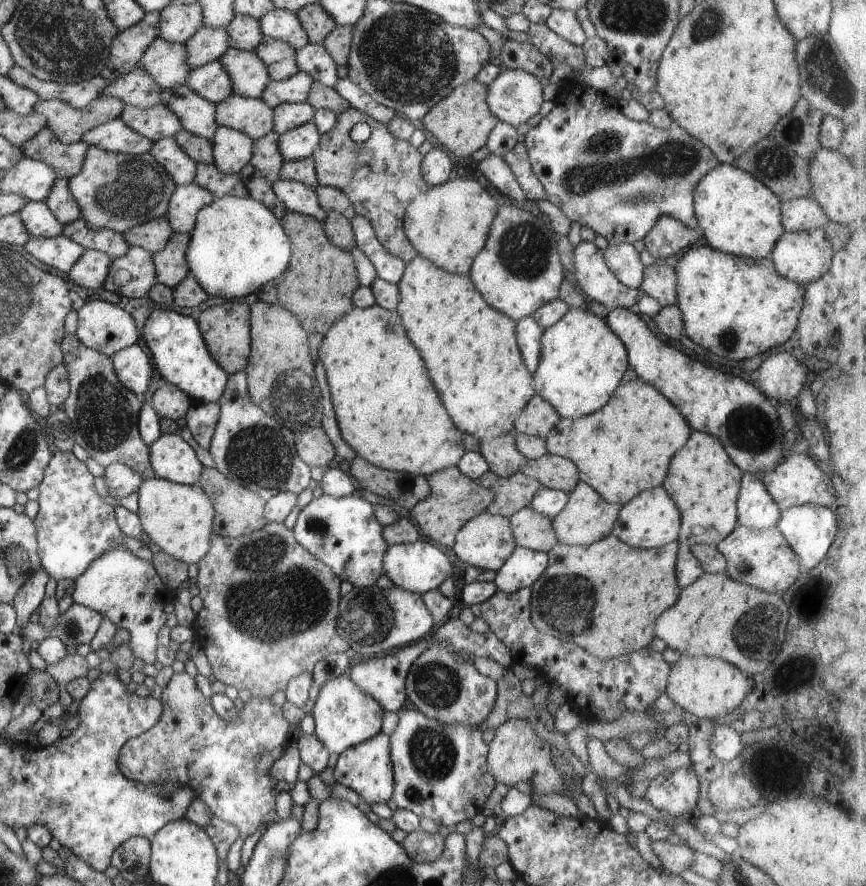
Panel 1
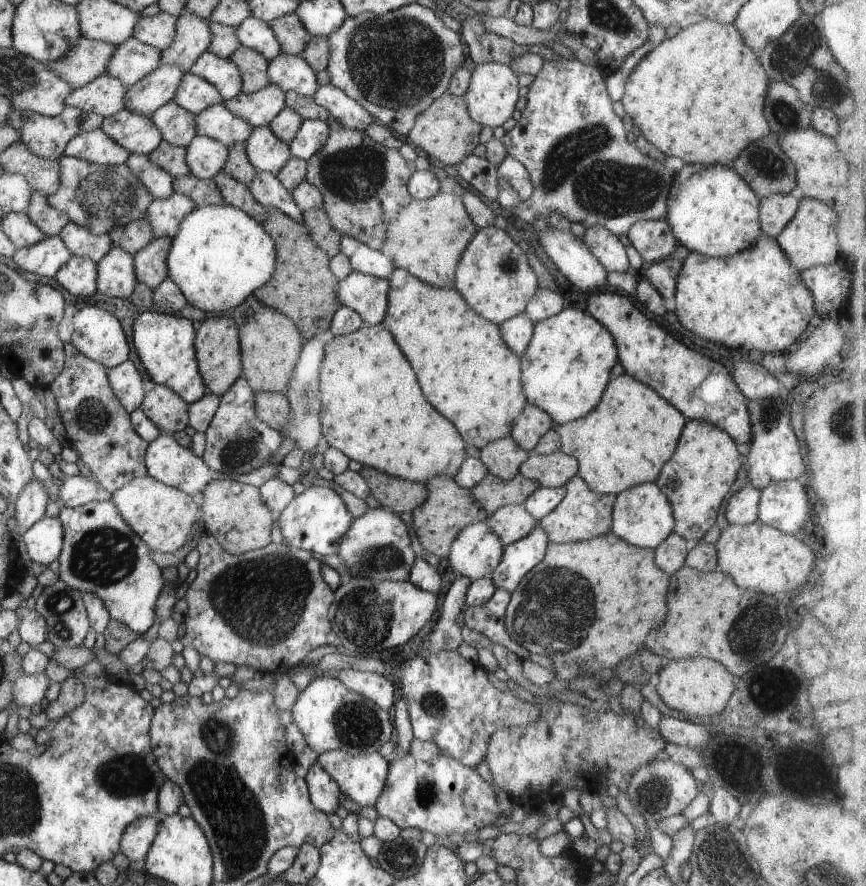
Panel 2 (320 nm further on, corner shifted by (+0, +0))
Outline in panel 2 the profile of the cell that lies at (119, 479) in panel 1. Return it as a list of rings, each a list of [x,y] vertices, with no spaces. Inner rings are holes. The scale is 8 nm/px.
[[[81,475],[67,477],[61,485],[55,504],[62,507],[79,507],[92,501],[111,500],[112,493],[98,484],[92,477]]]

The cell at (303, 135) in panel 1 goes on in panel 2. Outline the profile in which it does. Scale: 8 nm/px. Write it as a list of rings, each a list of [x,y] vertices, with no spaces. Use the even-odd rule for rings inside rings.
[[[268,125],[254,127],[244,144],[246,156],[257,171],[276,174],[292,157],[289,144],[274,136]]]

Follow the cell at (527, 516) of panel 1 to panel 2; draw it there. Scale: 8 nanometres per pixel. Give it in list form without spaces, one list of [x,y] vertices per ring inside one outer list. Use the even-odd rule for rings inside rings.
[[[504,505],[487,517],[486,522],[490,530],[500,537],[504,547],[528,536],[539,524],[522,505]]]

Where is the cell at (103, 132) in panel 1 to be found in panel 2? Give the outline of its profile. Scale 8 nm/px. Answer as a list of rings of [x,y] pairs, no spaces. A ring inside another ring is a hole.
[[[101,128],[77,134],[64,148],[64,155],[102,166],[124,165],[131,152],[108,138]]]

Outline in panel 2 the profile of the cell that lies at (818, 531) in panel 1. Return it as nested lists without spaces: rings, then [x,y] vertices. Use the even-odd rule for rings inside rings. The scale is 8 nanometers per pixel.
[[[798,479],[781,480],[761,488],[759,521],[785,533],[797,533],[813,506],[810,492]]]

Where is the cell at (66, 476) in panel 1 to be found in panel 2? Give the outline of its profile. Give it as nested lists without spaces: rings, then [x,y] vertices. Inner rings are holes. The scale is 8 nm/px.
[[[42,517],[22,533],[31,562],[50,564],[58,558],[64,542],[64,527],[56,517]]]

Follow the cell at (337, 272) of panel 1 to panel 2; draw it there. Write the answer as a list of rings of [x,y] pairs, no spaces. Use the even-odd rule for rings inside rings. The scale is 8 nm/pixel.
[[[277,208],[267,209],[261,225],[274,243],[276,264],[268,282],[253,295],[291,318],[305,340],[316,333],[328,332],[334,313],[341,307],[335,293],[339,280],[330,271],[331,258],[311,239],[303,223],[293,221]]]

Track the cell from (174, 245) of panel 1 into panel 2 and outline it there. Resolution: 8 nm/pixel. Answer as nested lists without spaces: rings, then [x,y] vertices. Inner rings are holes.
[[[154,238],[144,248],[133,254],[138,283],[155,289],[166,280],[168,277],[166,257],[171,244],[171,238]]]

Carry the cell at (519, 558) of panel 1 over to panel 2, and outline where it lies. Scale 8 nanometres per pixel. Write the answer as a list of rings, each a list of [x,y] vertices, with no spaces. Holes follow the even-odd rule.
[[[538,524],[528,536],[503,548],[500,564],[491,572],[495,588],[512,592],[517,584],[544,558],[549,538]]]

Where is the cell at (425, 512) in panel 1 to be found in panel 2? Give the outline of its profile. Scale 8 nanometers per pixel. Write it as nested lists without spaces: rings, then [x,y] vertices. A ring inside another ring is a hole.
[[[435,476],[425,485],[428,489],[427,499],[412,511],[412,528],[425,554],[430,552],[430,554],[436,554],[440,559],[447,558],[451,544],[460,531],[469,524],[486,520],[488,516],[474,500],[471,492],[456,484],[453,478]]]

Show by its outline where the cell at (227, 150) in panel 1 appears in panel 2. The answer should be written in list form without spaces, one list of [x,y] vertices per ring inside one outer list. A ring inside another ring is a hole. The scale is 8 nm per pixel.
[[[196,134],[185,150],[189,173],[196,178],[212,179],[226,164],[228,149],[217,140]]]

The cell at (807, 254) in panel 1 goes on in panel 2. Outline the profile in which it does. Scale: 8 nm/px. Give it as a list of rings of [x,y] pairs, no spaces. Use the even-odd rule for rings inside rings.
[[[802,197],[801,203],[792,217],[792,220],[780,231],[777,241],[784,254],[791,263],[800,271],[834,264],[844,248],[837,239],[838,213],[824,201]]]

